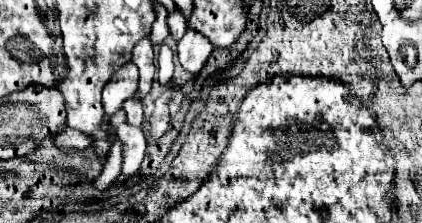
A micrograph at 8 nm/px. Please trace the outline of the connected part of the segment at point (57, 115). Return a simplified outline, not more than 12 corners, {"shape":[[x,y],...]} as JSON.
{"shape":[[31,85],[23,101],[35,101],[51,135],[67,123],[59,89]]}

